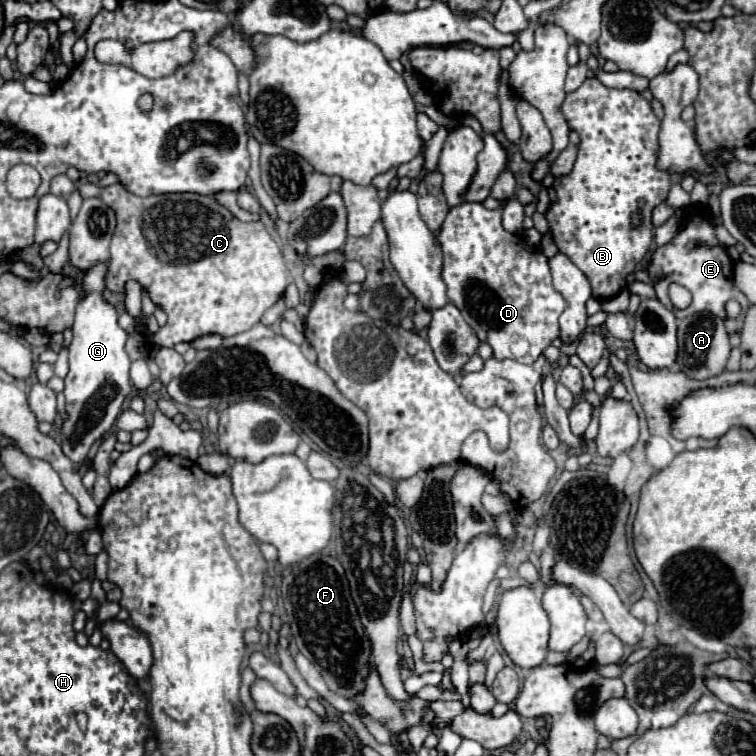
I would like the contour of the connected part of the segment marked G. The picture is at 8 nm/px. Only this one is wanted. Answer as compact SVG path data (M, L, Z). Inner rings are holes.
M96 264L86 272L82 280L86 296L76 308L76 320L72 326L74 338L70 344L70 372L64 378L68 418L60 428L60 446L74 466L84 462L90 446L112 428L122 410L122 402L130 394L130 358L124 352L128 334L118 326L116 308L102 296L106 270L106 264Z

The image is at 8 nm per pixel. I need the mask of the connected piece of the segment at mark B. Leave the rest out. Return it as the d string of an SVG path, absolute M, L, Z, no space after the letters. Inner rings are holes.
M596 78L566 94L562 114L580 136L578 156L572 172L554 180L558 200L548 206L546 218L558 250L588 274L594 298L606 300L626 286L626 276L648 252L654 238L650 212L666 200L672 186L670 172L656 166L660 120L636 90L612 90ZM634 212L642 216L640 226L632 224Z

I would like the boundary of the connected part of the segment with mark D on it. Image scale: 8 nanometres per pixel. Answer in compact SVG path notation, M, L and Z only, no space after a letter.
M464 202L450 208L440 232L438 244L442 248L442 280L446 282L448 300L454 302L468 326L476 330L480 342L488 342L494 350L494 358L512 358L522 364L532 364L546 346L560 336L558 316L564 310L562 294L552 286L548 258L538 246L528 246L518 234L510 234L502 228L502 210L486 210L478 202Z

